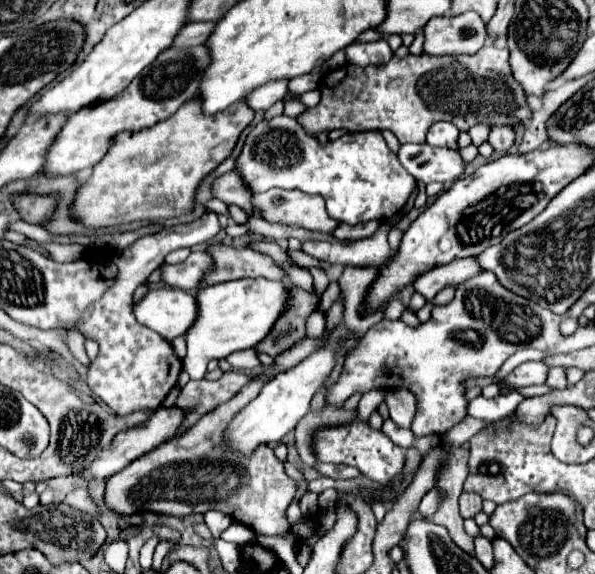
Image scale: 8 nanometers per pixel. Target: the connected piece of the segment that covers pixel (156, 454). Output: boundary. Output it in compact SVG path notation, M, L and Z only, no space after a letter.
M262 372L258 378L246 384L238 396L204 414L178 440L174 438L154 448L152 452L136 458L124 470L112 474L104 492L108 510L118 516L154 512L178 518L194 512L206 514L208 510L220 510L236 522L246 524L256 534L286 536L292 530L286 510L298 490L298 484L286 474L284 462L280 462L274 456L274 450L268 446L260 446L250 458L230 452L222 446L222 432L226 430L232 416L252 398L256 398L270 378L270 372Z

